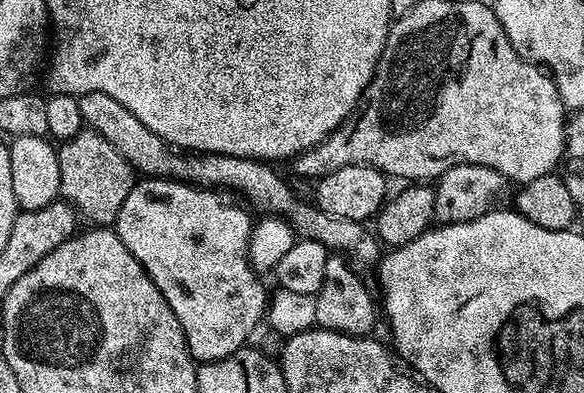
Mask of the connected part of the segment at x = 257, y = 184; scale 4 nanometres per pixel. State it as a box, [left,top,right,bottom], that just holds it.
[77,92,380,266]

